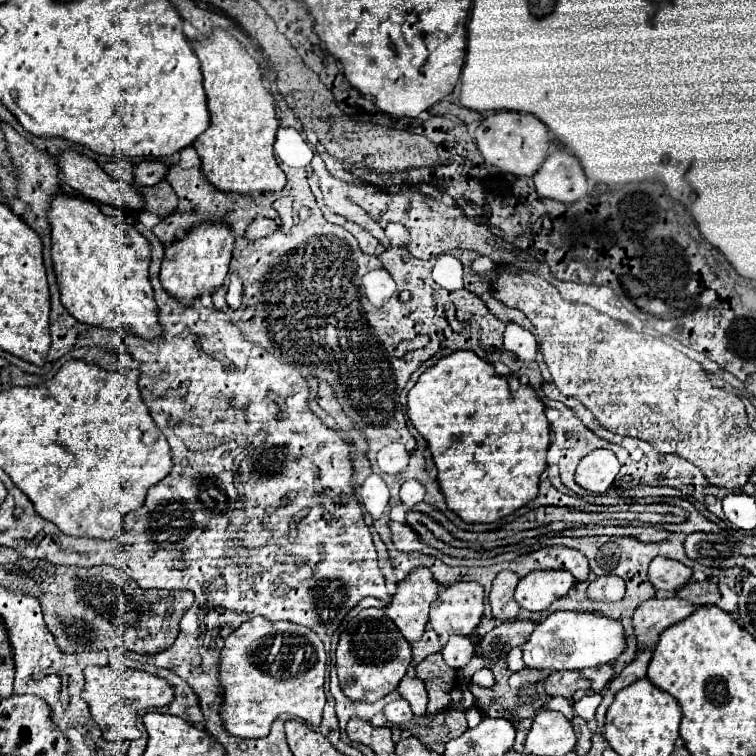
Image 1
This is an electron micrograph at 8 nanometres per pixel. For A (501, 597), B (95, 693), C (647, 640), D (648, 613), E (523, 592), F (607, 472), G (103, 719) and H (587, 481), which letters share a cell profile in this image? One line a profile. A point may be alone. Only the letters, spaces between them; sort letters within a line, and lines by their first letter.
A
B G
C D
E
F H

